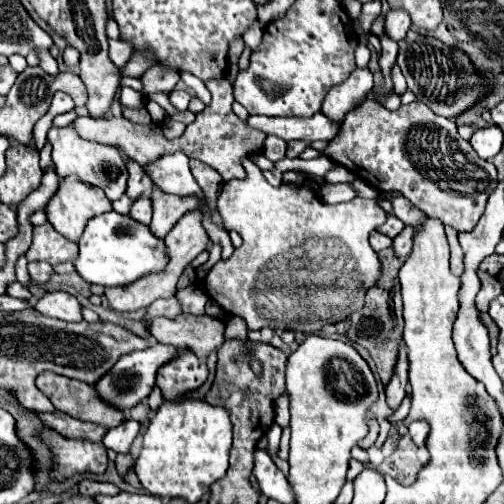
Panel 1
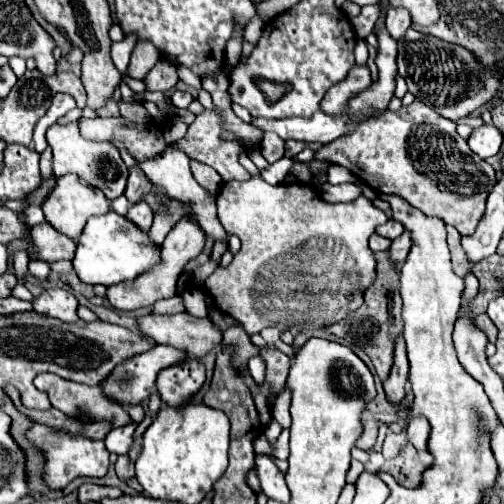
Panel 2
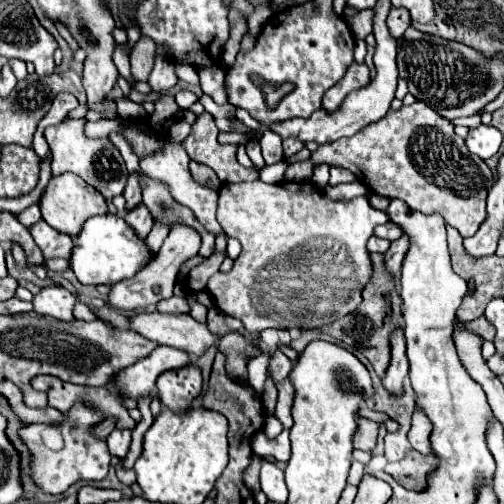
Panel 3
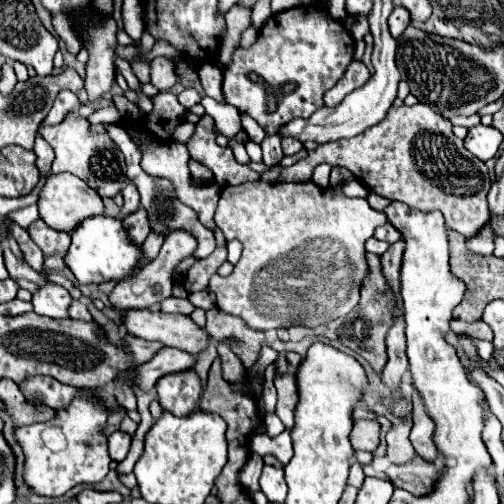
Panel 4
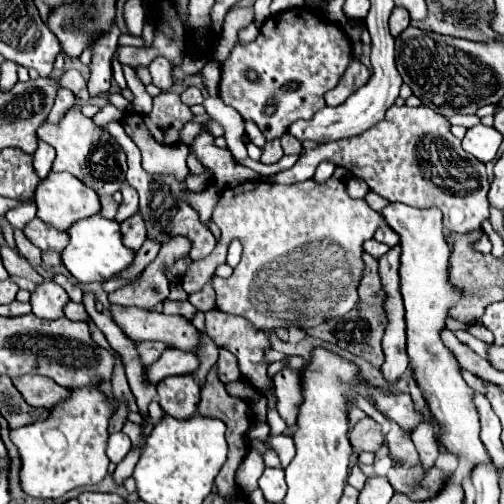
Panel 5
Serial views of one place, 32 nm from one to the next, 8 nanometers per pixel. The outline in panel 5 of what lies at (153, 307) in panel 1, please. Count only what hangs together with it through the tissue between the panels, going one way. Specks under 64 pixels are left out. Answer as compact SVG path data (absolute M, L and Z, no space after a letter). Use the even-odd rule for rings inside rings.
M164 300L162 306L164 314L180 314L184 318L192 318L196 312L196 308L188 300Z

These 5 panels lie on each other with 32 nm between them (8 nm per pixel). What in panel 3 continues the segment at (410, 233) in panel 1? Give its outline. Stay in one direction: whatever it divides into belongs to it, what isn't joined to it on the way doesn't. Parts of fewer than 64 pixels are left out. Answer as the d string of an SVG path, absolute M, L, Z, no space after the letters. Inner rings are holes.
M402 234L398 240L394 240L390 244L390 248L386 250L386 264L388 264L388 270L394 272L394 276L400 276L400 266L404 262L404 256L408 252L408 236Z

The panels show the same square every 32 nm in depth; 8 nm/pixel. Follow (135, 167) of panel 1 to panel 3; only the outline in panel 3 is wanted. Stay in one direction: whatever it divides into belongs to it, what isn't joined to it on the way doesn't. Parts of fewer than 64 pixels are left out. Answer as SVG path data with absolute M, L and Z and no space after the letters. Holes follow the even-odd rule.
M136 172L130 174L130 178L128 178L124 198L126 198L128 208L134 208L136 204L142 202L142 184L140 184L140 176L136 176Z

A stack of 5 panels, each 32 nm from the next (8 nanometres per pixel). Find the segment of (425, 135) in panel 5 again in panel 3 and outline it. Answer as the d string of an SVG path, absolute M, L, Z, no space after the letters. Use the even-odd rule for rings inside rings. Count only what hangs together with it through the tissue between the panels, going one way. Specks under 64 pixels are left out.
M424 102L388 110L384 118L364 126L354 136L320 146L312 152L310 160L290 164L284 178L310 182L312 166L316 164L342 166L380 196L400 198L424 214L436 212L462 236L474 236L476 228L484 222L486 196L494 184L490 166L466 148L466 142L454 132L450 120Z

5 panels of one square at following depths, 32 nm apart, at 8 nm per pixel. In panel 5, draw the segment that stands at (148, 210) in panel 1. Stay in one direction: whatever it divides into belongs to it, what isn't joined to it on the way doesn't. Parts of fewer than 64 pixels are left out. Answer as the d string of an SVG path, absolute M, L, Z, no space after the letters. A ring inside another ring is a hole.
M136 212L134 216L126 218L120 226L122 226L122 232L124 232L124 244L138 250L146 240L146 222L144 222L142 214Z

